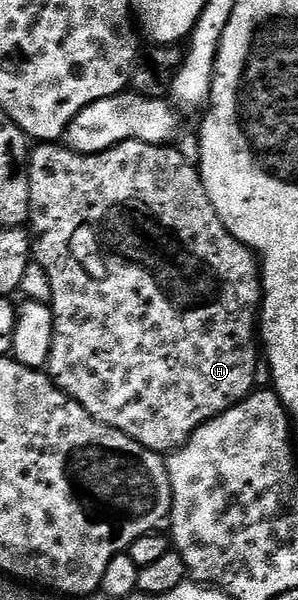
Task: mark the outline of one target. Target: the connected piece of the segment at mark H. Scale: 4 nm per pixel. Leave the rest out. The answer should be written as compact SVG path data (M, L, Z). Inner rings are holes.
M126 140L126 141L125 141L125 143L124 143L124 144L118 144L118 145L117 145L117 147L116 147L116 148L110 148L110 149L109 149L109 150L105 150L105 151L104 151L104 152L88 152L88 153L86 153L86 154L84 154L84 153L81 153L81 152L74 152L74 151L73 151L73 150L72 150L72 149L71 149L71 148L69 148L69 147L66 147L66 146L64 146L64 145L63 145L63 144L62 144L62 143L59 143L59 142L39 142L39 143L36 143L36 144L35 144L35 145L34 145L34 147L32 147L32 148L31 148L31 149L30 149L30 152L29 152L29 175L30 175L30 178L31 178L31 207L32 207L32 209L33 209L33 225L34 225L34 224L35 224L35 226L36 226L36 228L37 228L37 229L38 229L38 230L39 230L39 232L40 232L40 236L37 236L37 239L36 239L36 240L35 240L35 241L34 241L34 244L33 244L33 248L34 248L34 251L35 251L35 252L36 252L36 253L37 253L37 263L38 263L38 264L39 264L39 265L41 265L41 267L43 267L43 268L44 268L44 269L45 269L45 270L46 270L46 272L47 272L47 278L48 278L48 279L49 279L49 281L50 281L50 282L51 282L51 298L50 298L50 301L49 301L49 307L50 307L50 309L51 309L51 311L52 311L52 312L54 312L54 313L55 313L55 337L54 337L54 338L53 338L53 346L52 346L52 347L51 347L51 353L50 353L50 354L49 354L49 358L48 358L48 359L47 359L47 366L46 366L46 371L47 371L47 372L48 372L48 373L49 373L49 375L50 375L50 377L51 377L51 379L52 379L52 380L54 380L54 381L55 381L55 384L56 384L56 386L57 386L57 387L59 387L59 389L61 389L61 390L62 390L62 391L63 391L63 393L65 393L65 394L66 394L66 396L72 396L72 397L73 397L73 398L74 398L74 400L75 400L75 401L77 401L77 403L78 403L78 404L80 404L80 405L81 405L81 406L82 406L82 407L83 407L83 409L85 409L85 410L86 410L86 411L87 411L87 412L88 412L88 413L89 413L89 415L90 415L90 416L92 416L92 417L93 417L93 418L97 418L97 419L98 419L98 420L99 420L99 421L101 421L101 423L103 423L103 424L107 424L107 425L108 425L108 426L109 426L109 427L111 427L111 428L116 428L116 429L117 429L117 430L121 430L121 431L122 431L122 432L124 432L124 433L125 433L125 435L127 435L127 436L128 436L128 437L129 437L129 438L133 438L133 439L134 439L134 440L136 440L136 441L137 441L137 442L141 442L141 446L145 446L145 447L146 447L146 448L148 448L148 449L149 449L149 450L153 450L153 451L154 451L154 452L158 452L158 453L160 453L160 454L170 454L170 453L172 453L172 452L174 452L174 451L175 451L175 449L176 449L176 448L181 448L181 447L183 447L183 445L184 445L184 444L187 444L187 443L188 443L188 442L189 442L189 440L190 440L190 438L191 438L191 436L192 436L192 435L193 435L193 434L194 434L194 433L195 433L195 431L196 431L196 430L198 430L198 429L199 429L199 427L201 427L201 425L202 425L202 424L204 424L204 423L205 423L205 422L209 422L209 421L210 421L210 420L212 420L212 419L213 419L213 417L215 417L215 416L217 416L217 415L219 415L219 413L221 413L221 412L224 412L224 411L225 411L225 410L229 410L229 409L230 409L230 408L231 408L231 407L233 407L233 406L234 406L234 404L238 404L238 403L239 403L239 401L240 401L240 400L244 400L244 399L245 399L245 397L246 397L246 396L250 396L250 395L251 395L251 393L252 393L252 392L254 392L254 391L256 391L256 388L257 388L257 385L258 385L258 384L255 384L255 383L257 383L257 382L258 382L258 380L259 380L259 356L260 356L260 360L261 360L261 301L262 301L262 299L263 299L263 281L262 281L262 279L261 279L261 264L260 264L260 261L259 261L259 260L258 260L258 259L257 259L257 256L256 256L256 253L254 253L254 252L252 252L252 251L251 251L251 249L250 249L250 248L248 248L248 247L247 247L247 245L245 245L245 244L242 244L242 242L240 242L240 241L239 241L239 240L238 240L238 238L237 238L237 237L235 237L235 235L234 235L234 234L232 234L232 233L231 233L231 231L230 231L230 230L229 230L229 229L227 229L227 227L226 227L226 226L225 226L225 222L224 222L224 221L223 221L223 219L221 219L221 217L219 217L219 214L218 214L218 212L217 212L217 210L216 210L216 209L215 209L215 207L214 207L214 206L213 206L213 202L212 202L212 201L211 201L211 198L210 198L210 196L209 196L209 194L208 194L208 193L207 193L207 188L206 188L206 187L205 187L205 185L203 185L203 177L202 177L202 176L200 176L200 175L199 175L199 169L198 169L198 167L196 167L196 165L195 165L195 164L194 164L194 163L192 163L192 161L191 161L191 164L190 164L190 162L189 162L189 161L187 161L187 156L186 156L186 154L185 154L185 153L183 153L183 152L178 152L178 150L177 150L177 149L175 149L175 148L171 148L171 147L175 147L175 146L168 146L168 145L167 145L167 144L150 144L150 143L149 143L149 142L141 142L141 141L140 141L140 140Z

